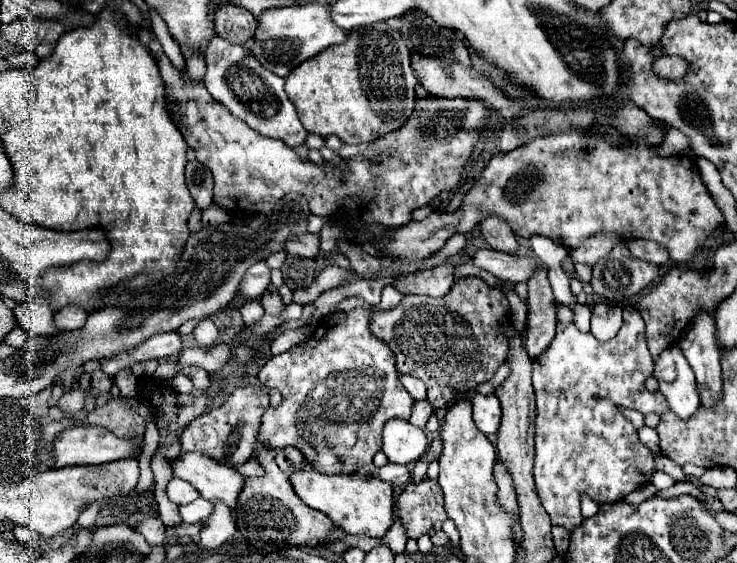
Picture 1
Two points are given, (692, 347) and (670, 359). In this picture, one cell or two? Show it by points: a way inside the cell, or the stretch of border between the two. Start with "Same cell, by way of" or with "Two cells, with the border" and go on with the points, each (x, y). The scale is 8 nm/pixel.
Two cells, with the border (677, 344), (683, 351), (689, 366), (693, 369), (702, 407)

